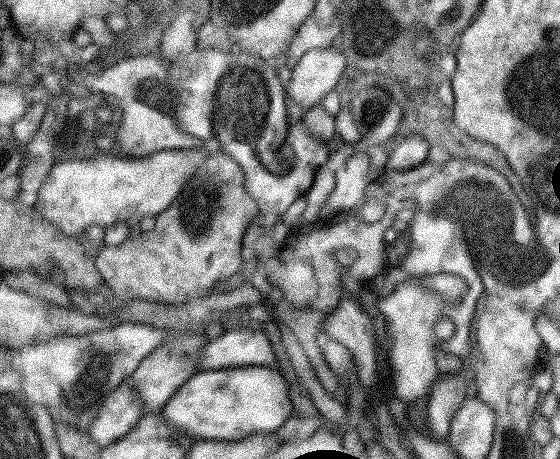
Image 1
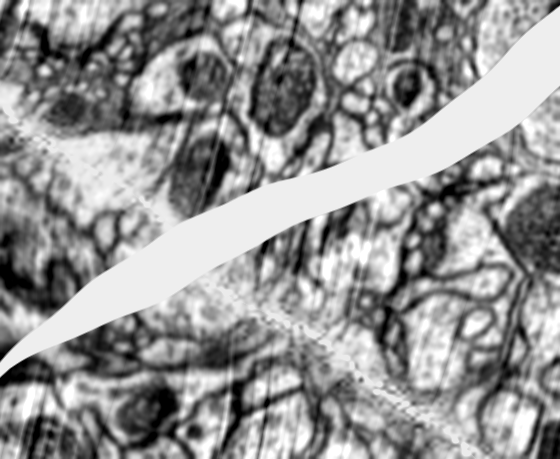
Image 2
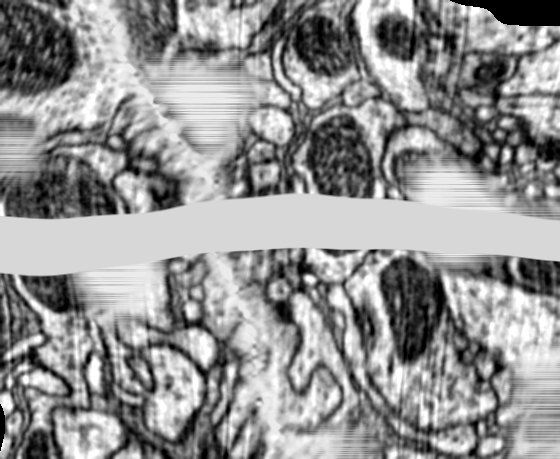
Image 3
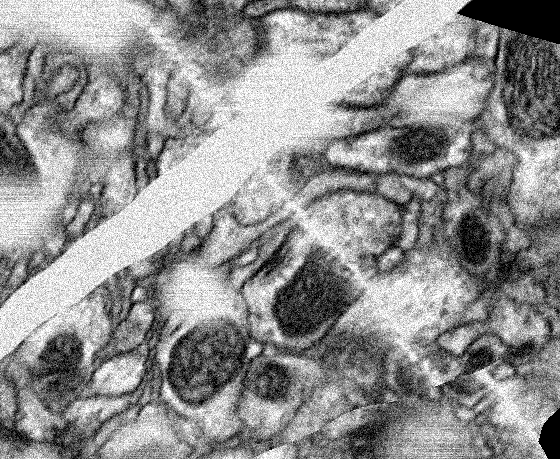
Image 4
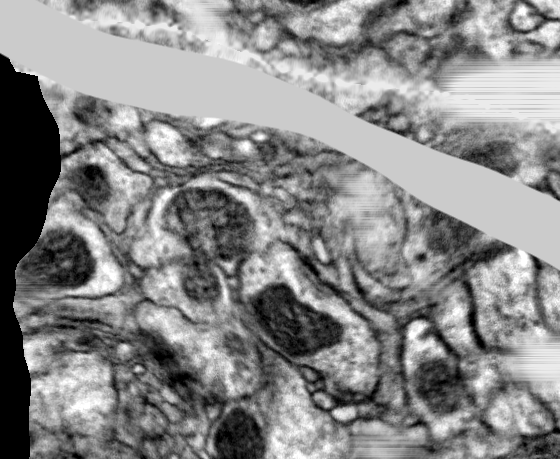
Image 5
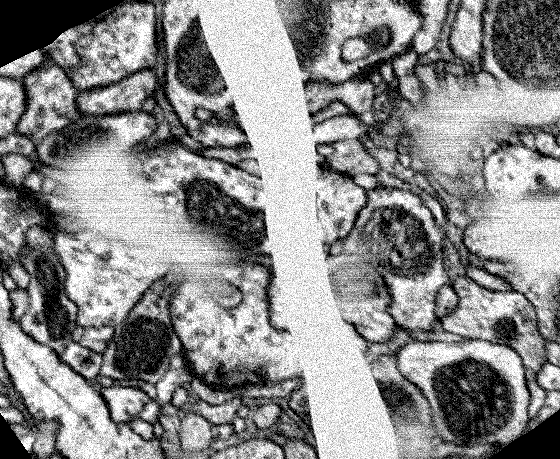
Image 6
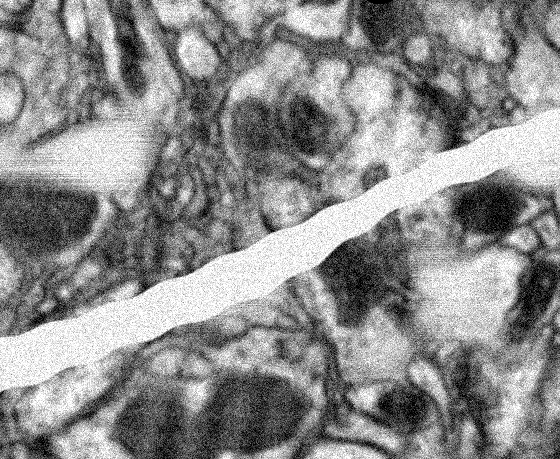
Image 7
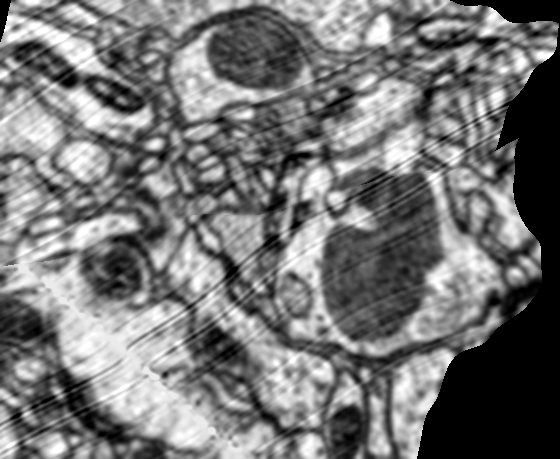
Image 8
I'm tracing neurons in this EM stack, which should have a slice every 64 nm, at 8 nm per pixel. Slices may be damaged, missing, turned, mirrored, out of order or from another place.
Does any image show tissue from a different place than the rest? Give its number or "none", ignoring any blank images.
none

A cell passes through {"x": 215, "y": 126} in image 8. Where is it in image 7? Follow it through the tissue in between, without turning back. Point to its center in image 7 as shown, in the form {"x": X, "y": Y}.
{"x": 169, "y": 151}

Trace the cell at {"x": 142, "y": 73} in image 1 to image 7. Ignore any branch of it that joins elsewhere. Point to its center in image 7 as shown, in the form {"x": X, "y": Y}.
{"x": 315, "y": 101}

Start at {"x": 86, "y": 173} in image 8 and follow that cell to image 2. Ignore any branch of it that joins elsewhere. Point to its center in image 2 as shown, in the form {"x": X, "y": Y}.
{"x": 357, "y": 59}

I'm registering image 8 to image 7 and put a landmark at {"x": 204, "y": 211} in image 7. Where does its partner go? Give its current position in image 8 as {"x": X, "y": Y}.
{"x": 214, "y": 185}

